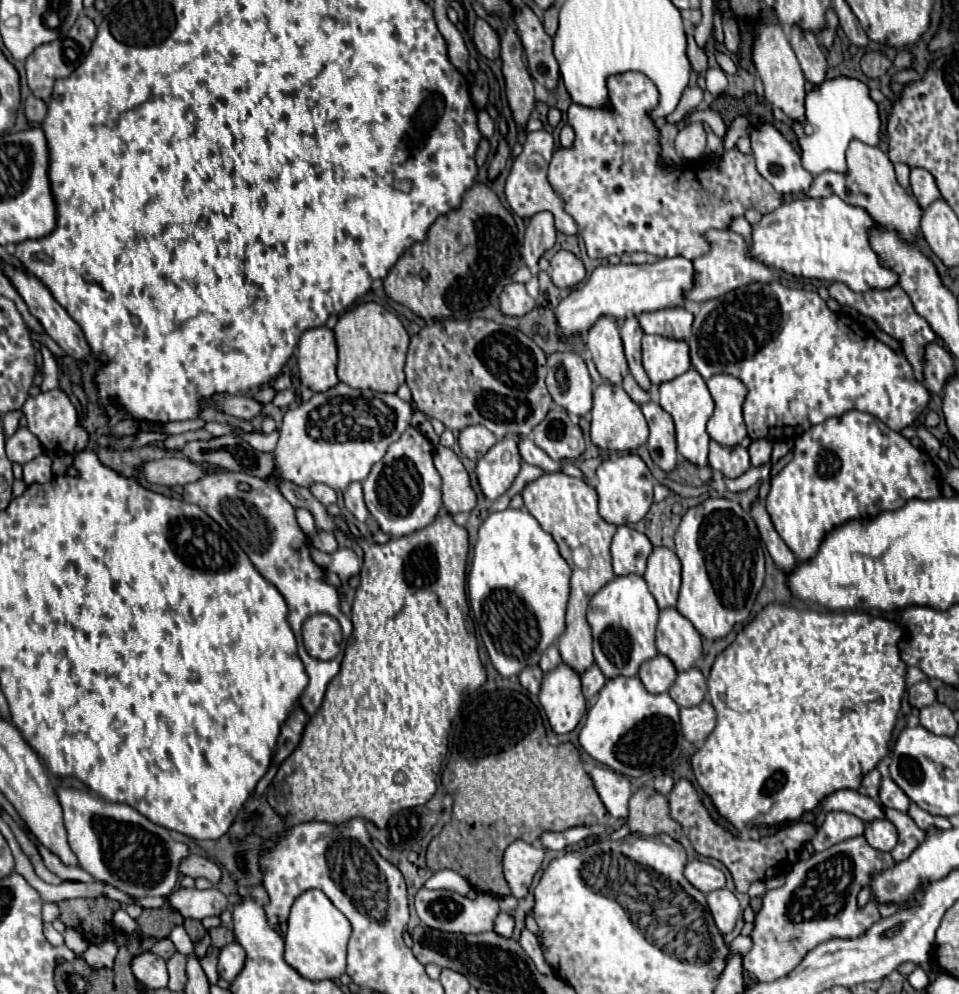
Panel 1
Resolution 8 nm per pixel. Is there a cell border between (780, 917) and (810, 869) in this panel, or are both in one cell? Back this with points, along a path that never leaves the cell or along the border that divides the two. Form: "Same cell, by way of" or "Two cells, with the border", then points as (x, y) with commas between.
Same cell, by way of (778, 902)

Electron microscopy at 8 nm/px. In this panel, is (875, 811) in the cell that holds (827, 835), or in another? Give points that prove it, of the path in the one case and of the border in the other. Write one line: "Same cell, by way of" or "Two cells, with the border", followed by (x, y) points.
Two cells, with the border (817, 828), (822, 826), (825, 816), (834, 811), (850, 813), (850, 815), (855, 815), (858, 819), (865, 822)

